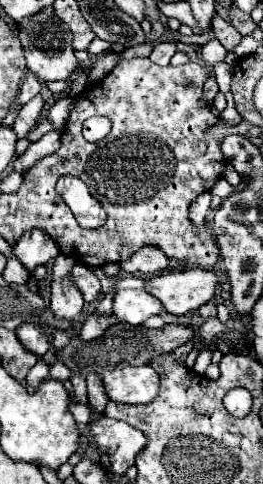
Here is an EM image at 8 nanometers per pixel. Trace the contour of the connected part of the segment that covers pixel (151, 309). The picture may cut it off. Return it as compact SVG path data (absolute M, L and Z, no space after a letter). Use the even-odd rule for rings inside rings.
M126 289L114 295L114 315L130 325L142 325L148 317L162 313L162 303L142 289Z

